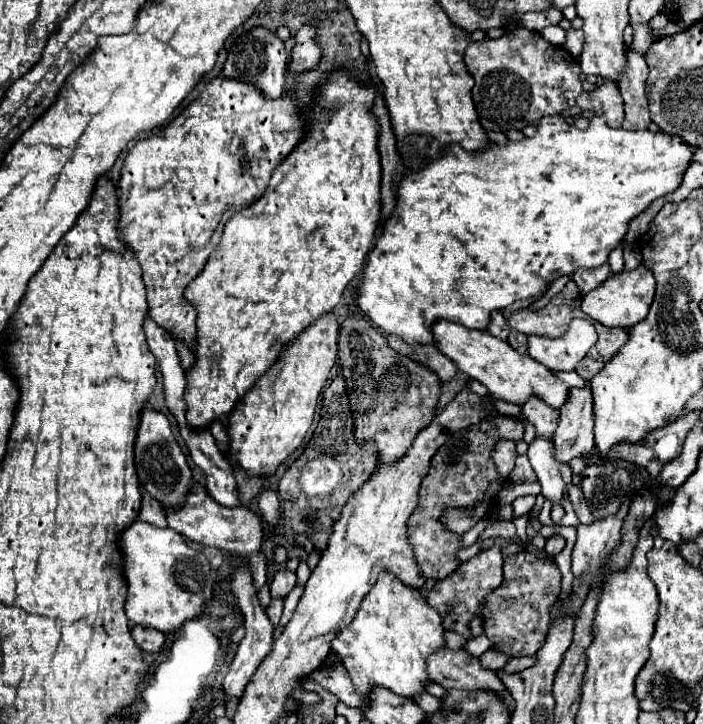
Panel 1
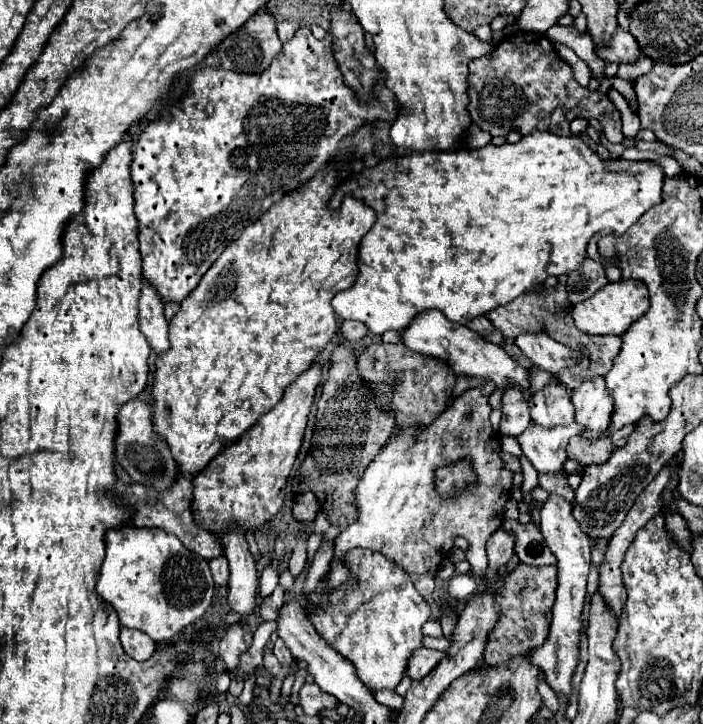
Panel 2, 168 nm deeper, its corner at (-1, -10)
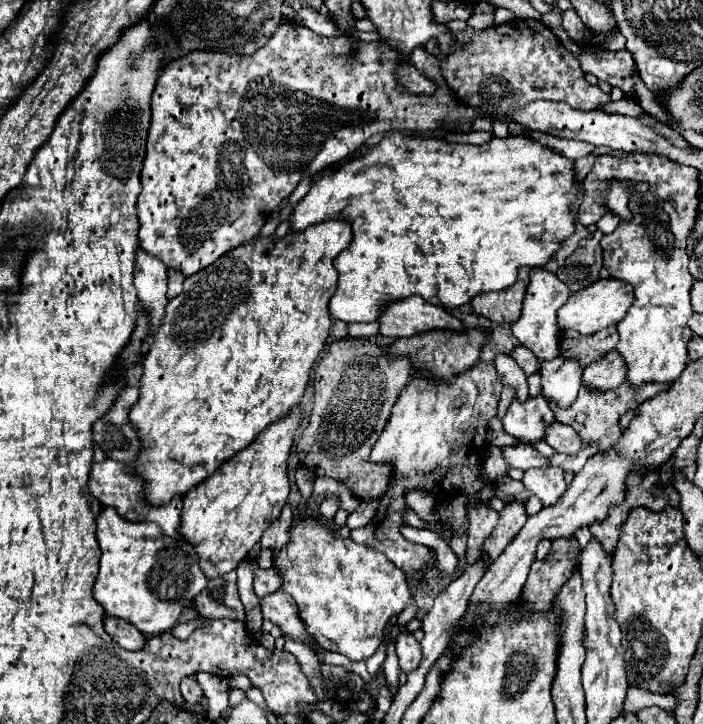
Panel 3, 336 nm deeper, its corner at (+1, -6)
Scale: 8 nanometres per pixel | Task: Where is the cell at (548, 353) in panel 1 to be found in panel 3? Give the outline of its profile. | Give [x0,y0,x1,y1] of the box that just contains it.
[512,267,570,361]

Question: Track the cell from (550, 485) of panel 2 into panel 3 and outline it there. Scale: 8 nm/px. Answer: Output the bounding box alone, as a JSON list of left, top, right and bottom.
[504,445,550,471]

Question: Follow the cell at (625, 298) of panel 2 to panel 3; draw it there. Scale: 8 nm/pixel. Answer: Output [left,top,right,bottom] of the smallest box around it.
[558,279,634,335]

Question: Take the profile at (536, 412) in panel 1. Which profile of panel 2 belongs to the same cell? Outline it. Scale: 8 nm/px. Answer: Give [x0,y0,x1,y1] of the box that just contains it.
[528,379,574,427]

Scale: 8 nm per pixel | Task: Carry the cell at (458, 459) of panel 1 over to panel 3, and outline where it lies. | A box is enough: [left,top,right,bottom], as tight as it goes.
[494,355,528,401]

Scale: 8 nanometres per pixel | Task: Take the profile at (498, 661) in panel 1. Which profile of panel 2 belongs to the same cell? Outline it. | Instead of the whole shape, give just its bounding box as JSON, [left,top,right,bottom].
[532,493,590,701]

